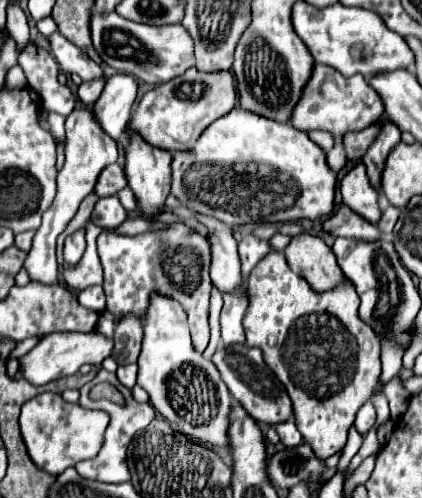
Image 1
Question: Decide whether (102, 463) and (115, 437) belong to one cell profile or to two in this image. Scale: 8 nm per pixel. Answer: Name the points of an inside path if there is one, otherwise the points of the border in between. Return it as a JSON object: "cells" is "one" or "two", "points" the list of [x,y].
{"cells":"one","points":[[110,450]]}

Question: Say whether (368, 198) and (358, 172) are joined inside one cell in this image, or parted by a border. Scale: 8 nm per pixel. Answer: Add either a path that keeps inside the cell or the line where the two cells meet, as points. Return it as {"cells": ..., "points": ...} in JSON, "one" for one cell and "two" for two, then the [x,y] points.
{"cells":"one","points":[[362,197]]}

